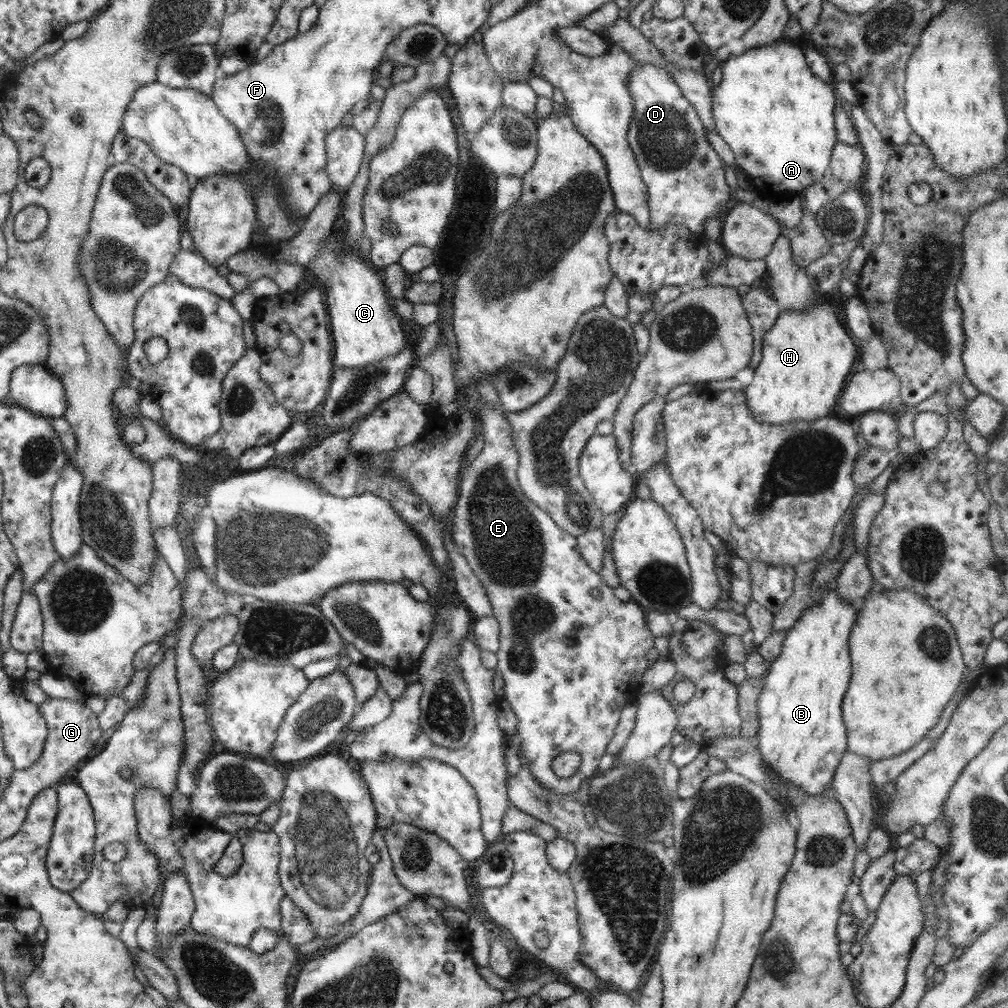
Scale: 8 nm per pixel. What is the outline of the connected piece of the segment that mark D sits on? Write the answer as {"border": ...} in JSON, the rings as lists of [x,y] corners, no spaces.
{"border":[[[638,62],[632,69],[628,90],[634,104],[634,115],[627,131],[627,140],[649,194],[651,221],[648,229],[660,232],[666,226],[684,226],[691,234],[703,234],[704,222],[712,216],[722,219],[725,213],[721,215],[720,212],[731,199],[730,187],[724,179],[726,164],[708,143],[706,131],[696,109],[690,105],[690,100],[682,95],[677,82],[674,82],[667,70],[647,62]]]}

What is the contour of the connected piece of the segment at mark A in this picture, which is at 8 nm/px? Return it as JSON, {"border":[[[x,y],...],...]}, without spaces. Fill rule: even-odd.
{"border":[[[781,39],[776,43],[752,48],[740,55],[730,56],[720,64],[720,67],[722,69],[722,78],[714,87],[712,102],[712,115],[714,115],[714,121],[716,121],[715,132],[732,149],[736,158],[735,162],[738,164],[738,167],[746,173],[750,179],[751,186],[761,198],[767,198],[769,201],[772,201],[790,192],[804,192],[804,188],[828,174],[830,171],[831,150],[838,142],[834,123],[834,110],[836,110],[836,104],[840,100],[831,84],[826,84],[819,78],[816,78],[816,75],[810,70],[806,62],[804,52],[794,41]]]}

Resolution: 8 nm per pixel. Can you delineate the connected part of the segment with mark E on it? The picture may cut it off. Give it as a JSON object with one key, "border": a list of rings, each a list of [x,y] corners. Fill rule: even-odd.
{"border":[[[481,403],[478,406],[478,418],[480,418],[479,431],[484,437],[484,447],[472,463],[465,467],[458,479],[457,499],[450,518],[451,537],[455,542],[455,547],[462,556],[466,557],[474,575],[478,577],[482,587],[484,587],[484,591],[486,591],[486,595],[490,599],[490,605],[492,605],[493,618],[496,618],[499,624],[500,648],[496,653],[498,661],[495,671],[503,679],[503,692],[505,693],[503,699],[510,703],[512,711],[514,711],[518,721],[520,721],[516,726],[515,737],[520,738],[518,754],[520,755],[520,760],[522,760],[522,766],[524,761],[527,762],[527,767],[533,777],[545,788],[551,788],[558,794],[570,794],[571,792],[576,792],[584,780],[599,772],[599,762],[603,754],[606,753],[607,746],[614,736],[621,712],[626,705],[636,702],[640,693],[641,676],[648,668],[646,653],[654,647],[654,637],[647,627],[646,618],[640,606],[632,600],[624,603],[614,596],[612,588],[606,586],[599,574],[594,572],[583,559],[578,548],[577,537],[562,530],[549,514],[546,514],[544,510],[536,506],[536,503],[532,502],[523,493],[517,477],[519,454],[513,441],[512,427],[504,413],[493,404]],[[594,589],[600,591],[600,600],[596,600],[590,594],[590,591]],[[565,752],[576,752],[582,759],[578,771],[567,778],[555,775],[551,767],[552,760]]]}

